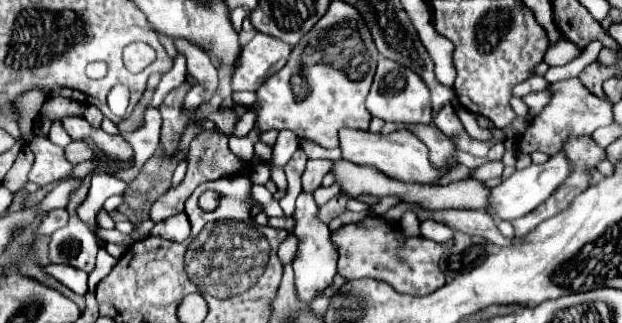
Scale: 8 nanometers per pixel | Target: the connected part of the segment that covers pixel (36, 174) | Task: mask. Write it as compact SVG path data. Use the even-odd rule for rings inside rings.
M35 136L29 142L29 148L35 154L35 164L29 172L31 182L45 186L51 182L61 182L73 174L75 166L65 158L63 148L53 144L49 138Z

